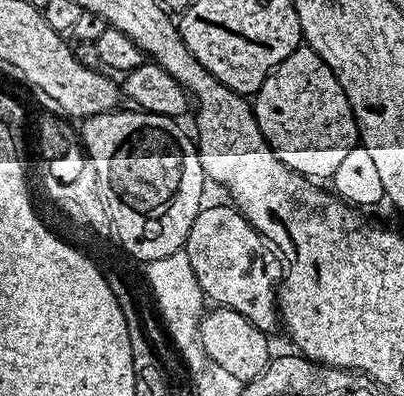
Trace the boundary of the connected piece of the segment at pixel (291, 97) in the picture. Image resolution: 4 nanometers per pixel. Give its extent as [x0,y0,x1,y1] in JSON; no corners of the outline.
[252,44,359,180]

